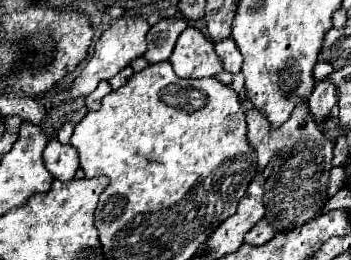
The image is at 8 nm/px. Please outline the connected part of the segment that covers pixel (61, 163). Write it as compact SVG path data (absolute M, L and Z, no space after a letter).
M55 138L45 148L45 166L57 180L71 180L79 170L79 154L71 144L61 144Z

